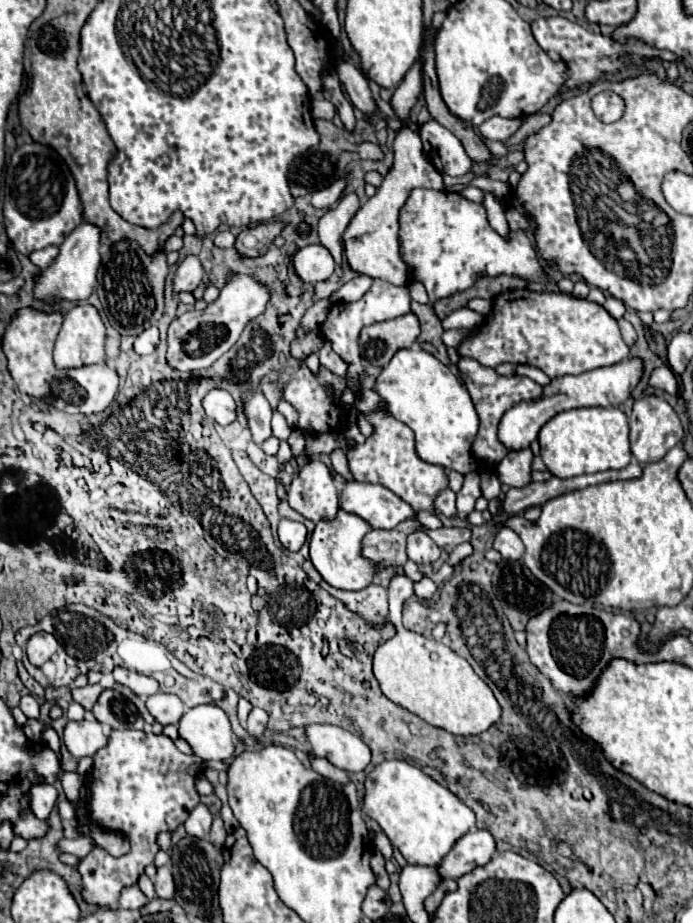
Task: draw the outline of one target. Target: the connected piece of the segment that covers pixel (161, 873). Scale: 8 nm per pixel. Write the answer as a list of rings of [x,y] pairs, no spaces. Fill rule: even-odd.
[[[166,866],[158,868],[154,886],[156,886],[156,896],[158,896],[158,898],[162,898],[162,900],[172,900],[172,898],[174,898],[176,888],[174,888],[174,878],[172,878],[170,868],[166,868]]]

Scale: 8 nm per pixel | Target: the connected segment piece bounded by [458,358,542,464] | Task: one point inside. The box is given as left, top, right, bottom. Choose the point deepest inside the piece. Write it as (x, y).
(492, 394)

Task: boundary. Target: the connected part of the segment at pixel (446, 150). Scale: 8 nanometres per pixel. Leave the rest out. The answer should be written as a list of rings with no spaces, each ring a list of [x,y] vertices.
[[[430,120],[420,126],[420,138],[424,142],[426,158],[436,166],[438,172],[462,176],[472,168],[470,158],[466,156],[460,140],[438,122]]]

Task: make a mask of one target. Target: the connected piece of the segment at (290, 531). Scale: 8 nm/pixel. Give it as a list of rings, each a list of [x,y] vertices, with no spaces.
[[[280,520],[278,538],[286,550],[298,552],[302,544],[306,542],[306,526],[300,522],[292,522],[292,520]]]

